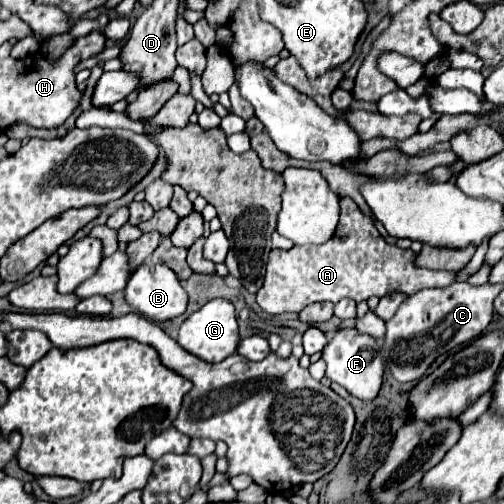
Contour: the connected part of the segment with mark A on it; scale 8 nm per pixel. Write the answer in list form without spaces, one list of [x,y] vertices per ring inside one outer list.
[[[340,200],[340,222],[338,230],[334,234],[334,240],[328,240],[322,246],[295,245],[292,250],[272,250],[268,264],[266,264],[266,278],[264,286],[256,294],[258,306],[268,314],[282,314],[282,312],[300,312],[308,304],[314,302],[340,302],[342,298],[350,298],[354,302],[368,300],[370,296],[386,296],[392,292],[402,292],[406,296],[424,290],[424,288],[442,288],[454,282],[456,274],[450,272],[426,272],[422,268],[414,268],[414,252],[412,250],[400,250],[396,246],[388,246],[384,238],[376,232],[376,226],[372,218],[364,216],[360,208],[350,200]]]

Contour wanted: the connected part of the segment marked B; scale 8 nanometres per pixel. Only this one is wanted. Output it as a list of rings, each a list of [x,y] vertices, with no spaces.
[[[146,264],[142,268],[138,268],[138,272],[134,272],[130,276],[124,292],[126,292],[128,304],[138,314],[142,314],[142,316],[146,316],[148,320],[154,320],[154,322],[164,322],[164,320],[170,320],[170,318],[184,314],[186,304],[188,304],[188,294],[180,286],[178,276],[174,276],[174,272],[166,266],[162,266],[162,264],[158,264],[154,270],[150,270]]]

